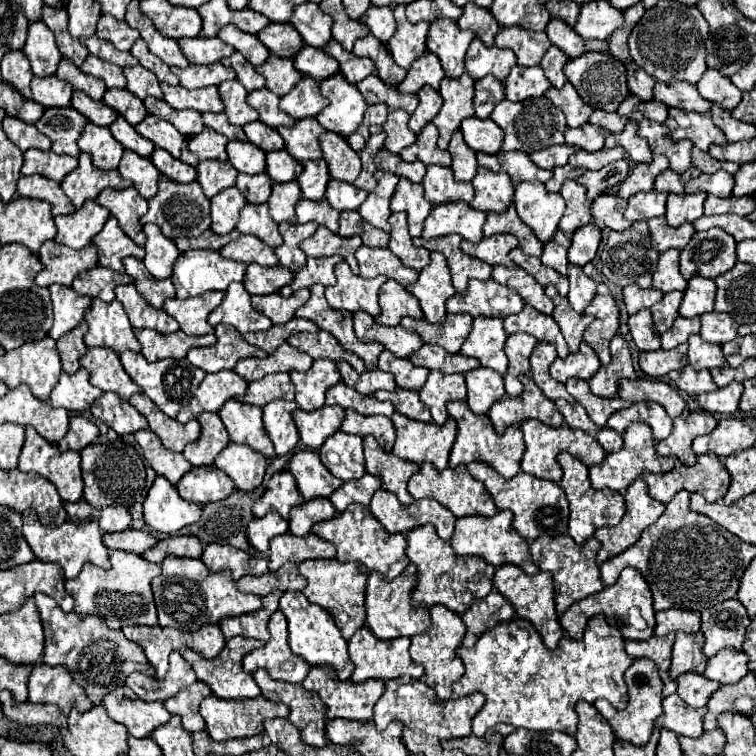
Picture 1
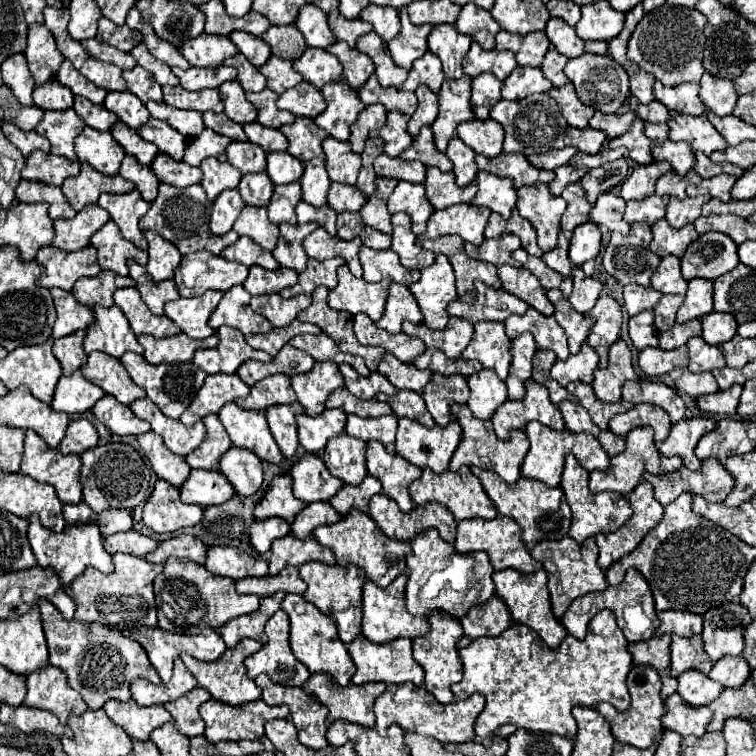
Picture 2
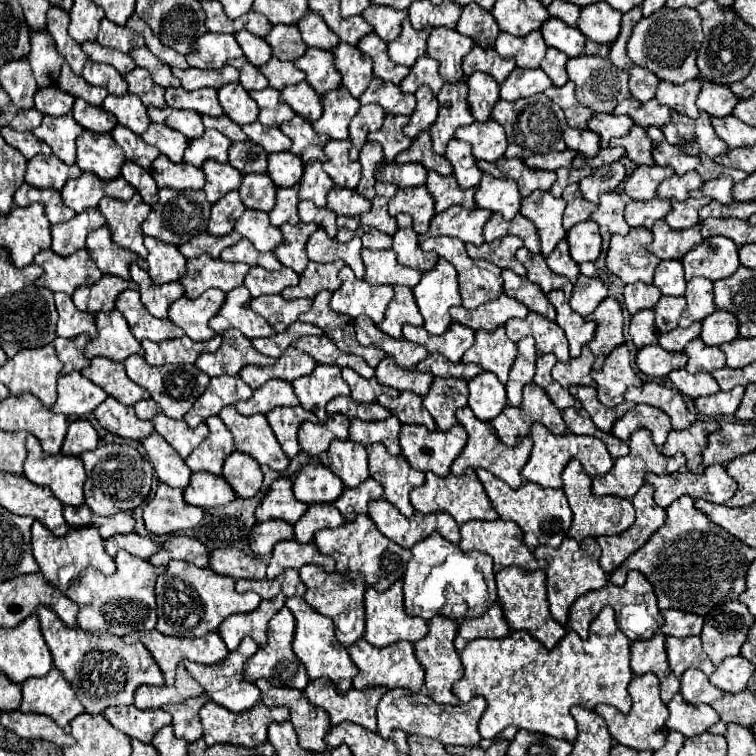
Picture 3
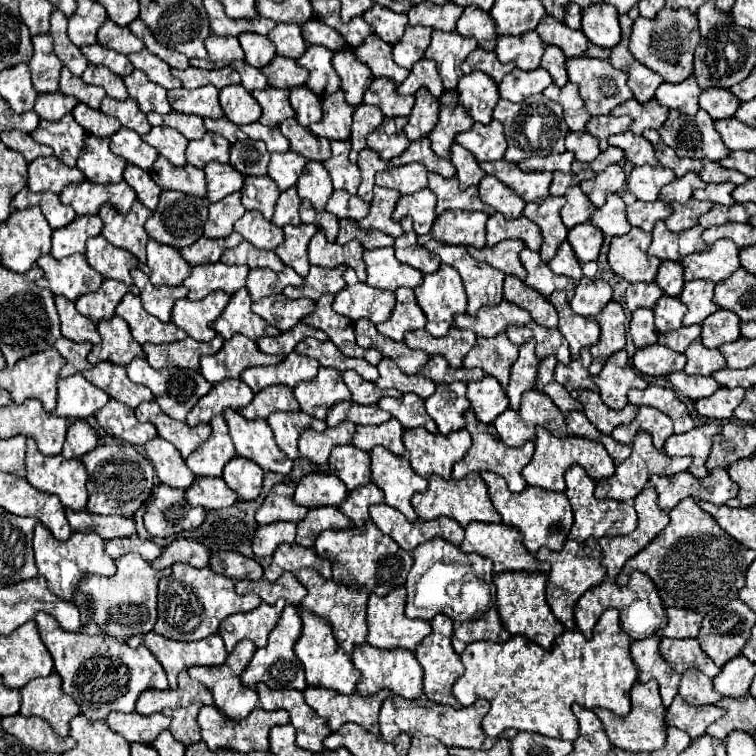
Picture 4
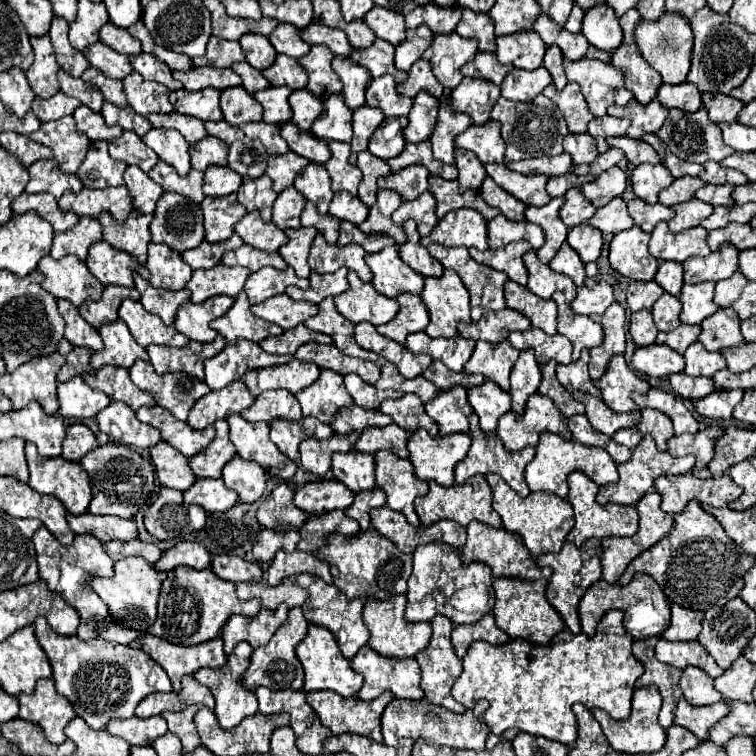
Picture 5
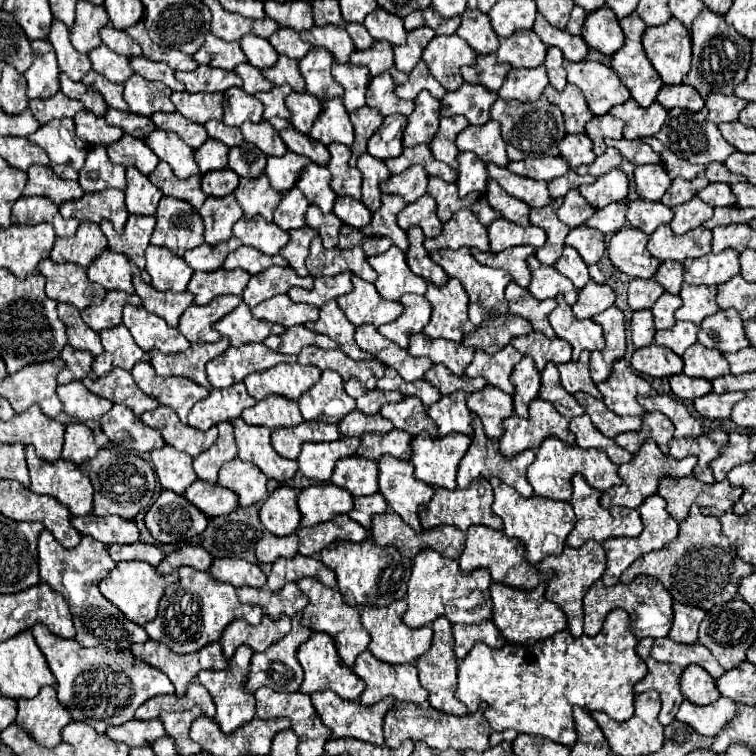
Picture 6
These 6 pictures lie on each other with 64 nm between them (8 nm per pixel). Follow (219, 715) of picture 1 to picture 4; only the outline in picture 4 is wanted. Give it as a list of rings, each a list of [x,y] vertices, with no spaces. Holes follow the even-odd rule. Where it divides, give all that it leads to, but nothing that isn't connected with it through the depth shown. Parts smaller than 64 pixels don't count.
[[[202,706],[198,712],[198,724],[202,730],[202,740],[206,742],[206,746],[210,750],[232,750],[232,752],[256,752],[256,750],[270,750],[268,744],[268,734],[274,726],[280,724],[290,724],[290,716],[284,710],[276,710],[276,712],[264,712],[262,708],[256,708],[254,712],[250,712],[250,716],[242,722],[230,722],[226,724],[224,716],[220,716],[220,712],[214,706]]]

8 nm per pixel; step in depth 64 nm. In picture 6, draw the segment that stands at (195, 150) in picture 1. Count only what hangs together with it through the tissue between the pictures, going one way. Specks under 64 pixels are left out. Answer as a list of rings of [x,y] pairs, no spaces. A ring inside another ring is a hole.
[[[208,138],[198,150],[194,150],[194,158],[198,168],[206,174],[212,170],[220,170],[228,166],[228,146],[220,140]]]

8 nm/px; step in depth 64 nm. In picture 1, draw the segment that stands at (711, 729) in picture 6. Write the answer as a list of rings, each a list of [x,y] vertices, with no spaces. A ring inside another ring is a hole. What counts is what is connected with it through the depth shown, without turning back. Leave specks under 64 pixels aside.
[[[672,694],[662,700],[662,708],[664,708],[664,714],[656,720],[658,728],[666,728],[676,732],[678,736],[692,736],[692,738],[698,738],[704,732],[702,722],[708,712],[706,706],[700,710],[690,708],[680,700],[678,694]]]

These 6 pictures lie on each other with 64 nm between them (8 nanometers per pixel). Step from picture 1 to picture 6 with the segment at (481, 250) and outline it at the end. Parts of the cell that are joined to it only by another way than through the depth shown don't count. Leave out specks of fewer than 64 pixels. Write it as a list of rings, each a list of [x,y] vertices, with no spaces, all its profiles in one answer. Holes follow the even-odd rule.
[[[514,246],[514,248],[506,248],[502,252],[480,252],[480,250],[472,250],[472,256],[486,266],[492,268],[504,268],[514,282],[518,282],[522,288],[528,288],[530,280],[532,280],[532,272],[528,266],[528,258],[536,252],[536,248],[532,246]]]

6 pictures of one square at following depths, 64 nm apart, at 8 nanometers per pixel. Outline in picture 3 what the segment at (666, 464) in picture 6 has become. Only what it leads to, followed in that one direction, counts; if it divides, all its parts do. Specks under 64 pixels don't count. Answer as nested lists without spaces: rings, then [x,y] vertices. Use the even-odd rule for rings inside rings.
[[[642,428],[642,430],[636,430],[636,432],[630,436],[628,446],[630,446],[630,454],[624,456],[624,458],[620,458],[620,460],[614,460],[612,472],[608,472],[608,474],[604,474],[604,476],[596,476],[596,478],[592,480],[592,492],[594,492],[596,496],[620,496],[620,498],[628,498],[628,500],[630,500],[630,498],[644,486],[648,472],[664,476],[664,474],[672,474],[672,472],[676,472],[676,470],[680,470],[680,468],[686,466],[686,456],[672,456],[672,458],[664,456],[664,454],[652,444],[650,432],[644,430],[644,428]]]

